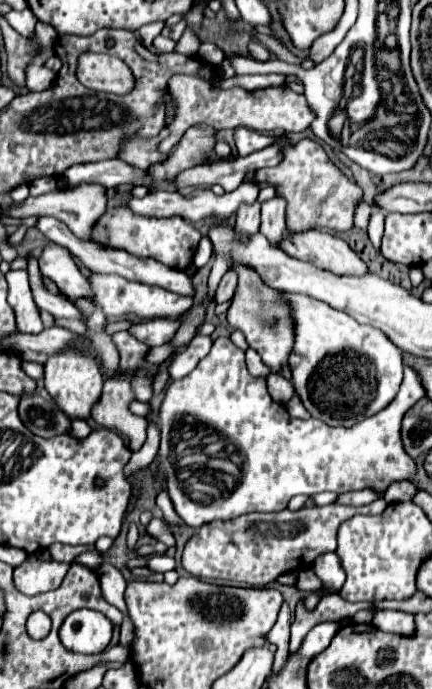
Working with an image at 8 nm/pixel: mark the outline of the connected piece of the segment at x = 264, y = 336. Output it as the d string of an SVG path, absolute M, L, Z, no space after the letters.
M231 266L231 270L237 272L237 288L235 296L231 300L231 306L227 310L227 322L231 328L241 330L247 338L247 344L259 352L263 362L269 366L271 372L279 372L289 366L287 358L291 354L291 346L295 344L295 322L291 322L291 310L279 302L281 290L271 290L269 286L263 286L263 280L251 266Z

